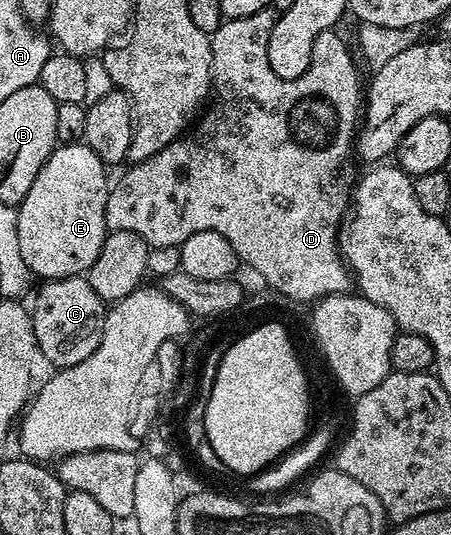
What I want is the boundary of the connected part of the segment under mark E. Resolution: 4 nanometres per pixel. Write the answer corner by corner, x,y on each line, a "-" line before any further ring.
84,141
63,143
54,147
43,169
39,169
35,185
31,185
27,197
16,208
20,252
38,280
66,279
72,275
84,276
95,257
99,257
99,249
107,234
105,210
111,190
111,179
105,176
105,172
105,163

